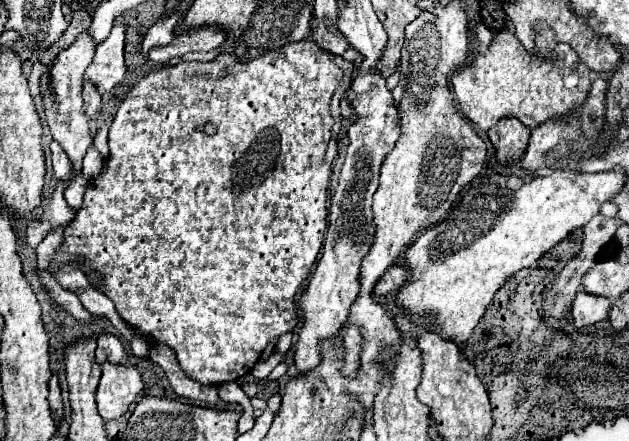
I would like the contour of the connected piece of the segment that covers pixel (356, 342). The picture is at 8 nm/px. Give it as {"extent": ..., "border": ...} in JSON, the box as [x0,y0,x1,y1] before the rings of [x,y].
{"extent":[342,328,362,378],"border":[[[346,328],[344,330],[344,366],[342,374],[346,378],[356,378],[360,368],[360,352],[362,352],[362,334],[360,328]]]}

